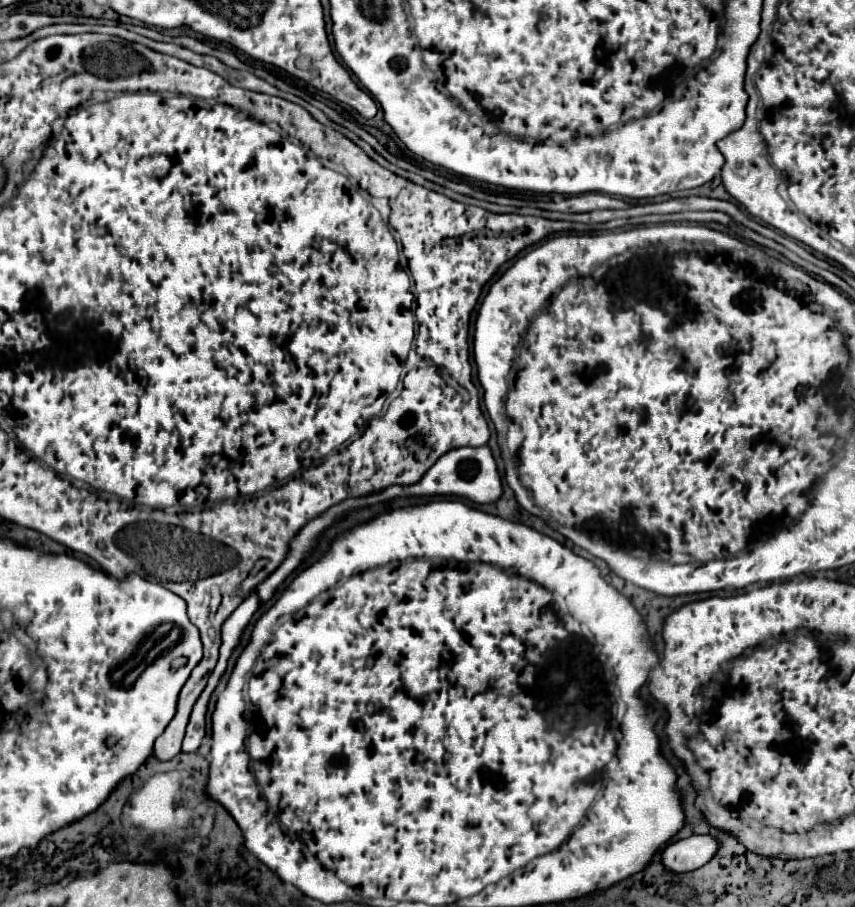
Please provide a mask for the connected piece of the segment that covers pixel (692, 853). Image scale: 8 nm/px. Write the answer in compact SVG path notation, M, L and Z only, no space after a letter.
M692 835L688 839L680 839L672 845L668 845L662 855L662 863L676 873L694 871L694 869L706 865L718 853L720 847L722 847L722 843L716 837Z

